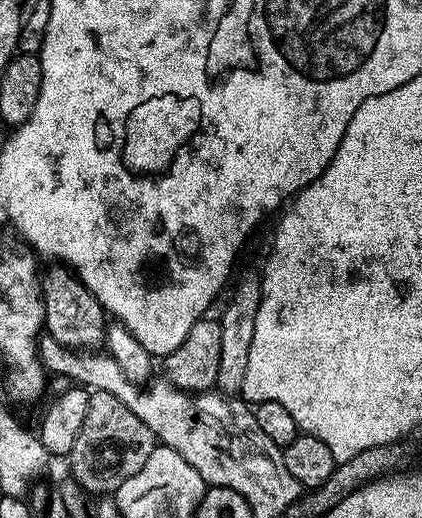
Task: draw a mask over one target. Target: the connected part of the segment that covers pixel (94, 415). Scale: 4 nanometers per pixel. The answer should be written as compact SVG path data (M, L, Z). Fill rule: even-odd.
M95 389L90 393L88 415L84 415L84 427L80 427L80 435L76 435L76 447L72 447L68 464L74 472L71 473L73 480L87 494L110 495L124 479L132 479L132 475L148 463L148 455L152 455L155 447L153 431L135 413L115 395Z

